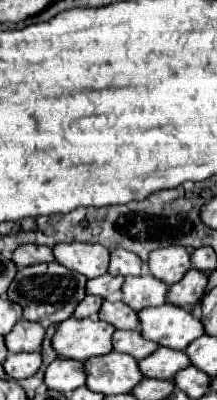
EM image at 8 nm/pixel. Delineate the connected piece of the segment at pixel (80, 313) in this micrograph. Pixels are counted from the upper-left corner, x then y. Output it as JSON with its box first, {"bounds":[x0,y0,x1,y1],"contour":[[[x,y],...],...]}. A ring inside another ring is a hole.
{"bounds":[74,295,104,319],"contour":[[[88,295],[88,297],[84,297],[84,301],[76,307],[74,317],[78,317],[78,319],[96,317],[96,313],[98,313],[100,307],[102,307],[102,303],[104,303],[102,297],[98,297],[98,295]]]}

